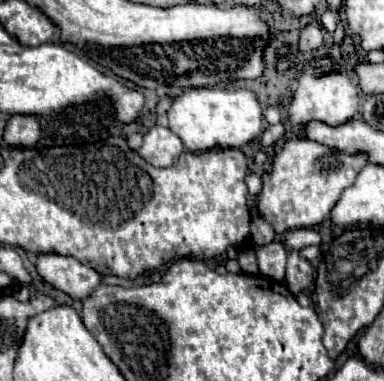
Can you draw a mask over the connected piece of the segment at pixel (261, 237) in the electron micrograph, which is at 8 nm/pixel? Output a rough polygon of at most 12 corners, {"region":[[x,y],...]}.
{"region":[[260,215],[252,217],[252,245],[274,239],[274,229]]}

